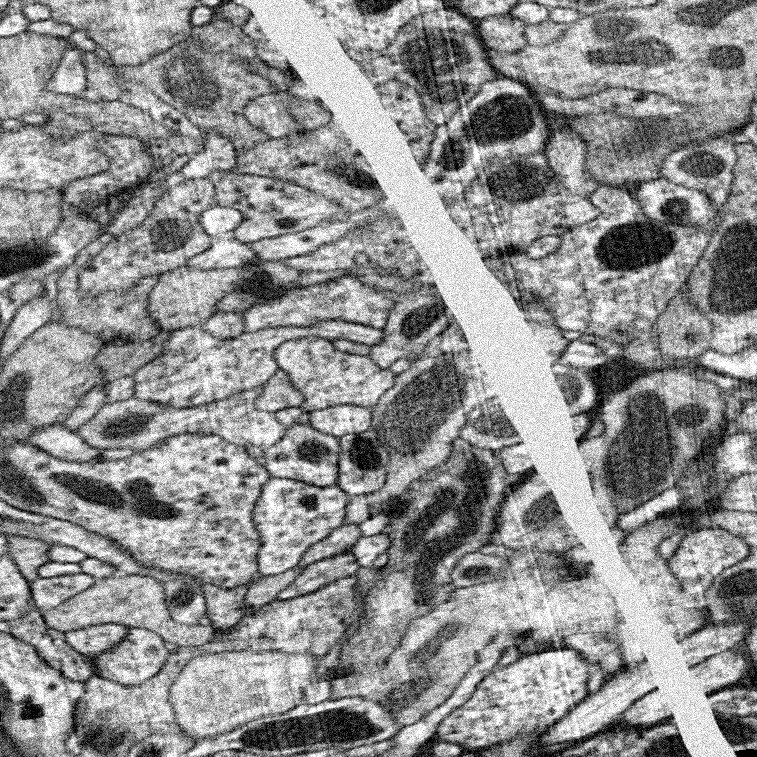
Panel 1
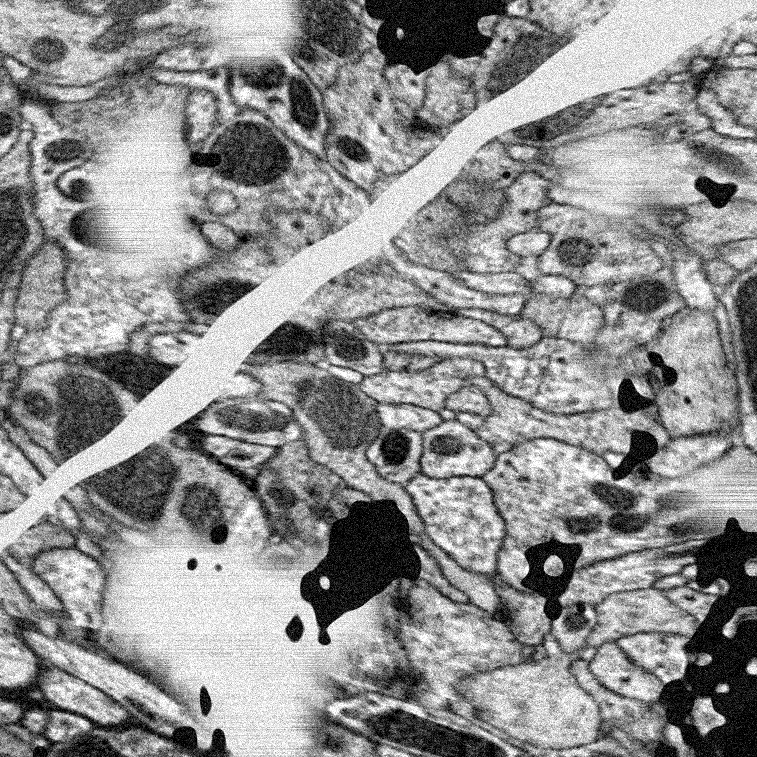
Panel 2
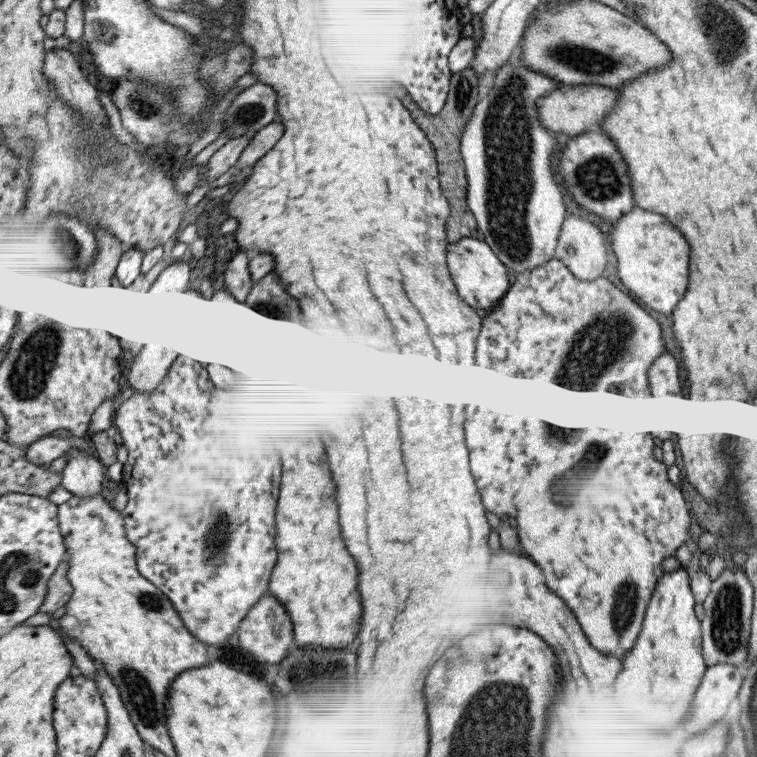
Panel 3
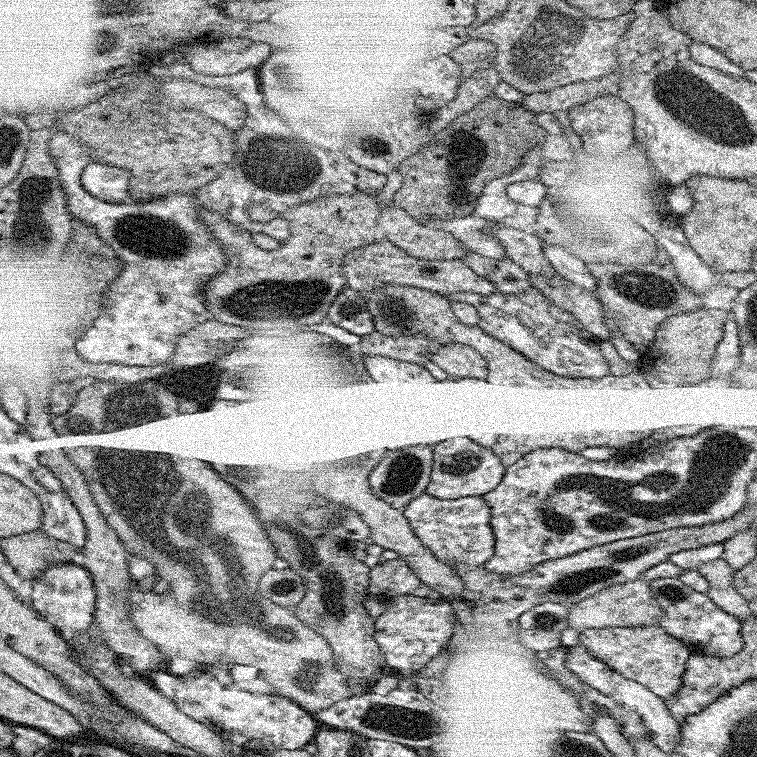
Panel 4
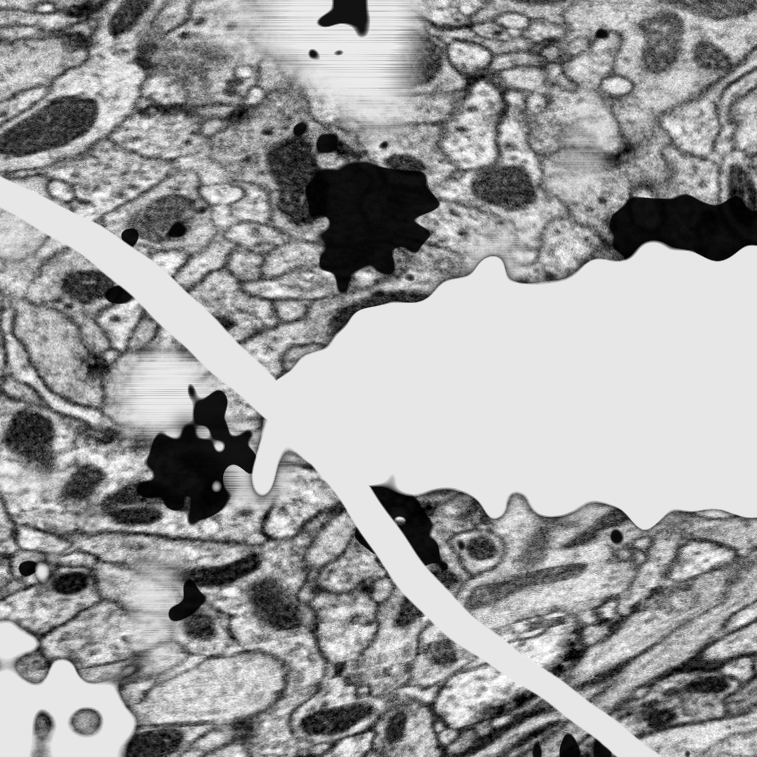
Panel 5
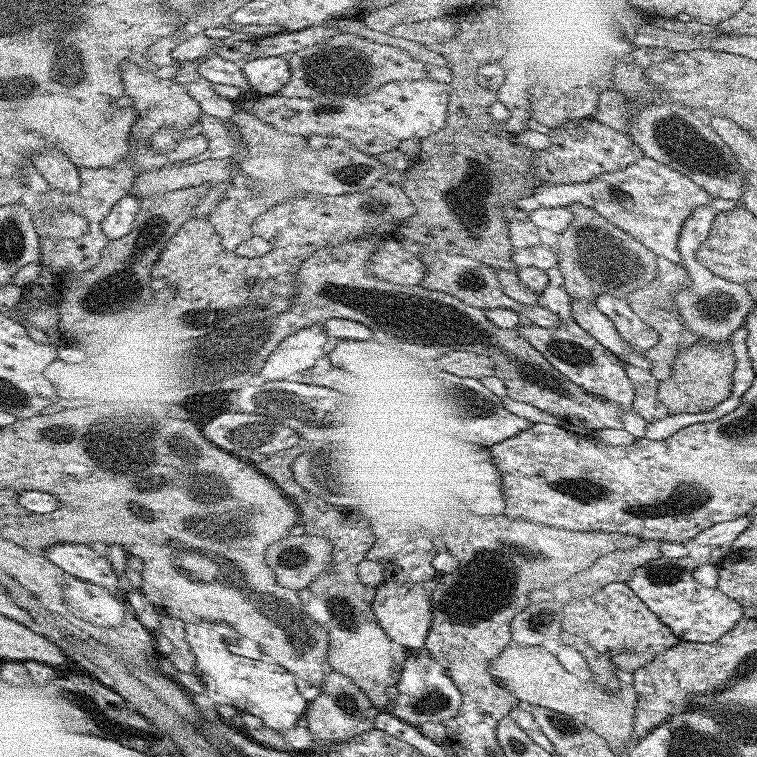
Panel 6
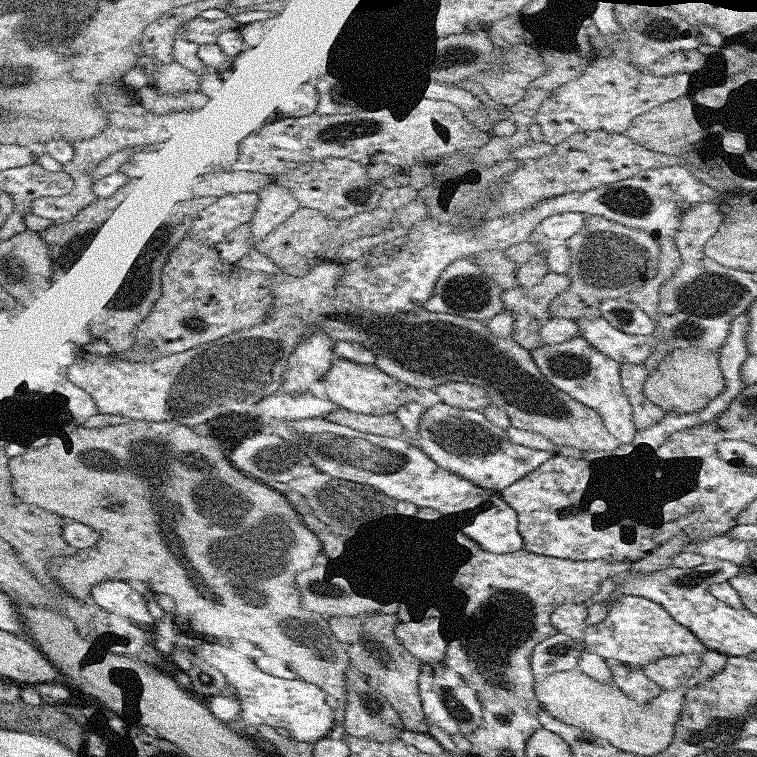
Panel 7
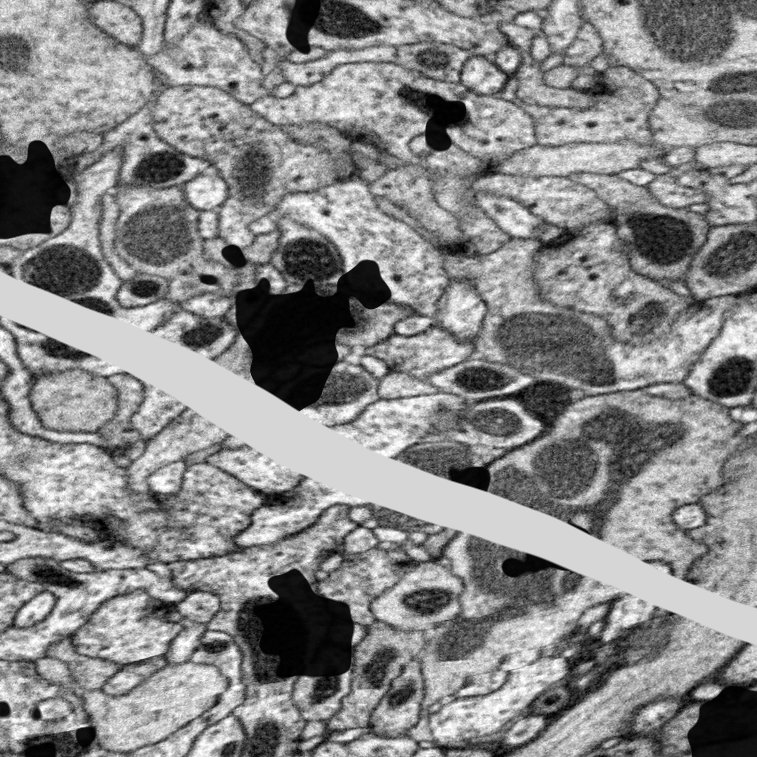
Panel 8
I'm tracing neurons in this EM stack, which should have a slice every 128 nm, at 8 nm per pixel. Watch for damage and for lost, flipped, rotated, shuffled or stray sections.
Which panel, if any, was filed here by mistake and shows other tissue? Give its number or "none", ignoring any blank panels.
3

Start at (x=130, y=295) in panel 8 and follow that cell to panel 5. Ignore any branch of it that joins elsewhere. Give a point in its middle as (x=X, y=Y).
(x=119, y=324)

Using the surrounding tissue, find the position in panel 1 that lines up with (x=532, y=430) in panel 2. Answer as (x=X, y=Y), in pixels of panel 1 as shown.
(x=217, y=423)

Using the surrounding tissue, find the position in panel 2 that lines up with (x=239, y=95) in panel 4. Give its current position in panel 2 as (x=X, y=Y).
(x=213, y=87)

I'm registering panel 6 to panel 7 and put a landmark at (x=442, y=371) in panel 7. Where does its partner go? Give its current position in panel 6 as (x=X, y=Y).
(x=441, y=341)

